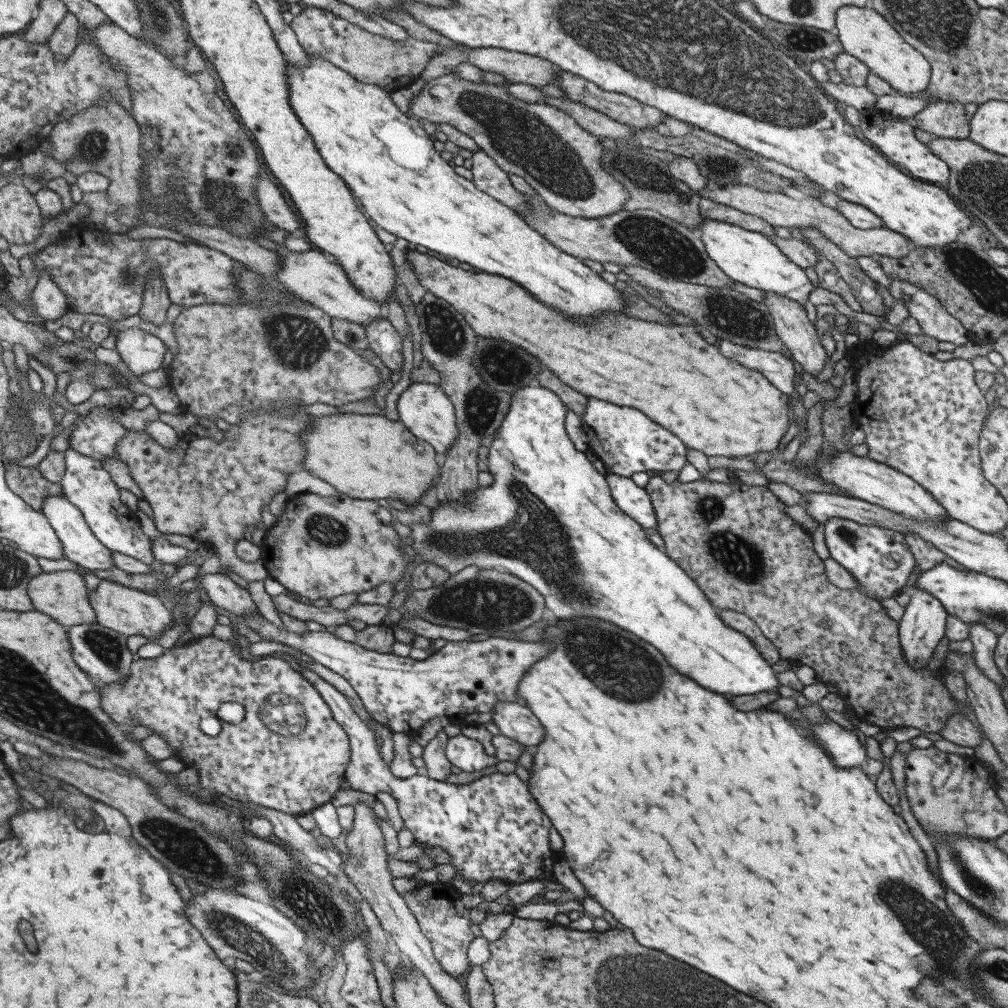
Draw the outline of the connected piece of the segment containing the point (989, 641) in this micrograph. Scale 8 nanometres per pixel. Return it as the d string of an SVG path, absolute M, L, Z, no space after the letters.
M968 624L968 639L972 642L971 654L976 660L975 664L986 678L993 681L1000 690L1000 687L1005 685L1004 680L992 659L996 637L996 634L984 624Z

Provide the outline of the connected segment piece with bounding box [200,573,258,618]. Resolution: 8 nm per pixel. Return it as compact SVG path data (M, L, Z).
M204 573L200 576L200 586L205 590L209 601L219 609L225 609L242 618L258 613L248 592L223 573Z

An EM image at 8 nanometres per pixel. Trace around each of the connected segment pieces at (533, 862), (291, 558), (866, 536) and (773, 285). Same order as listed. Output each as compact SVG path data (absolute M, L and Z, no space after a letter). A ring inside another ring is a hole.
M301 666L300 673L313 685L329 707L332 717L348 736L350 761L345 769L343 780L349 782L351 789L357 789L369 795L388 792L396 802L402 826L411 832L416 844L427 844L448 852L451 858L449 863L455 868L455 874L468 882L485 884L491 880L505 880L509 884L521 884L530 880L543 880L544 882L553 880L552 865L560 855L549 849L548 832L551 823L541 813L535 799L529 795L526 784L515 773L495 772L461 785L433 780L424 773L418 773L409 778L397 778L391 774L388 764L385 764L380 757L373 732L353 712L345 696L311 669Z
M301 493L287 499L282 514L277 517L275 524L266 529L259 561L269 576L287 591L310 601L367 592L387 581L395 583L404 573L406 558L399 551L405 543L391 526L391 513L371 500L353 500L341 493L334 498Z
M833 517L824 522L824 542L828 556L850 572L867 595L891 598L900 592L909 572L913 570L914 558L904 536L886 528Z
M701 216L696 232L704 244L708 257L731 281L740 282L746 287L782 294L802 307L809 292L815 289L805 277L803 269L783 256L777 246L760 232Z

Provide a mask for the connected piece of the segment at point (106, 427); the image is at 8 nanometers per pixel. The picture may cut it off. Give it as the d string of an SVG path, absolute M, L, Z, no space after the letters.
M97 406L85 416L77 415L74 420L75 428L71 428L68 435L70 449L99 461L107 457L117 459L115 445L122 436L126 436L128 429L111 416L112 409Z

